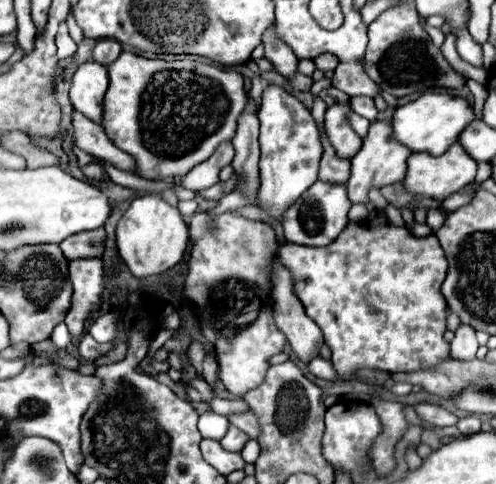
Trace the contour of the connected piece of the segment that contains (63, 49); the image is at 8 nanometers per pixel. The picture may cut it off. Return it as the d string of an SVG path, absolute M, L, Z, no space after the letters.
M61 24L59 32L57 32L57 48L59 48L59 52L57 52L59 58L67 58L67 56L75 54L75 50L77 50L77 44L71 40L65 24Z

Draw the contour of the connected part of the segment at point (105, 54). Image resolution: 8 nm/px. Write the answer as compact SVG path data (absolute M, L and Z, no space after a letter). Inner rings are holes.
M99 40L93 50L93 60L103 66L109 66L109 64L113 64L113 60L117 60L121 50L123 48L117 40Z

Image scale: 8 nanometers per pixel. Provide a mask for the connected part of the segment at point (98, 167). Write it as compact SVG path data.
M91 162L91 164L83 166L83 174L87 178L93 178L93 180L107 180L109 178L105 168L103 168L103 164L99 164L99 162Z

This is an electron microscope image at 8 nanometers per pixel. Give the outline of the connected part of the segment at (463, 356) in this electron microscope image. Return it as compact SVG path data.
M459 324L459 328L455 330L455 338L451 342L451 356L459 360L471 360L475 358L477 346L479 344L475 338L475 330L469 328L469 324Z

